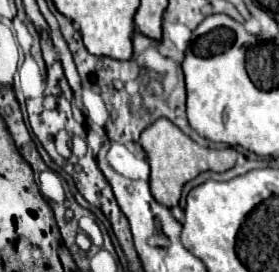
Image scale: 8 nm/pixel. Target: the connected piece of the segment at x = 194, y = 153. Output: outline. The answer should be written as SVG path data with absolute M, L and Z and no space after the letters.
M161 117L157 119L153 125L149 125L139 139L139 145L145 149L147 153L147 161L151 167L151 193L153 197L165 205L165 207L173 207L179 203L181 197L181 189L187 181L195 179L201 171L217 171L223 173L227 169L231 169L235 165L237 159L237 151L233 147L227 149L209 149L209 147L199 147L189 135L185 135L183 131L179 131L179 127L175 127L169 119Z

